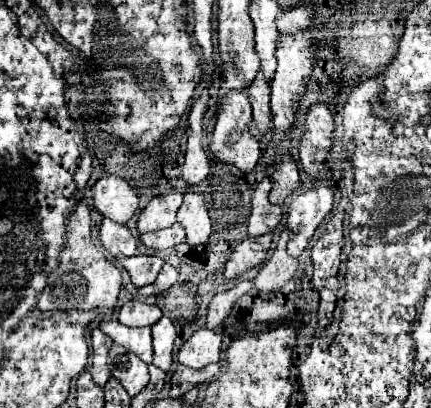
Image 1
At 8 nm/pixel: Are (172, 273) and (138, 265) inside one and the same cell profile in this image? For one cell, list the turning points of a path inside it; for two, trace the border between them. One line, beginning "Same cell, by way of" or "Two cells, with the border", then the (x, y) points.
Two cells, with the border (138, 289), (140, 289), (142, 286), (147, 286), (148, 284), (152, 284), (152, 282), (155, 282), (164, 264)

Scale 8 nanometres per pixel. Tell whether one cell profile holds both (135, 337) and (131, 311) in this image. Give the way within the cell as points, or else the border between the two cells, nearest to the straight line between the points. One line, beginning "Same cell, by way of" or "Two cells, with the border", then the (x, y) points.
Two cells, with the border (115, 317), (126, 326), (151, 327)

